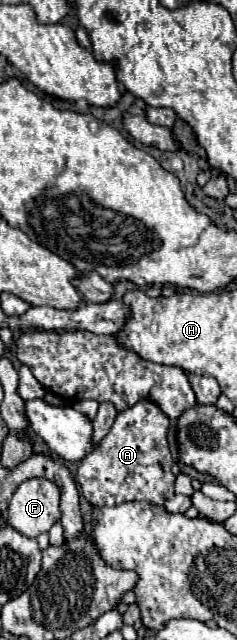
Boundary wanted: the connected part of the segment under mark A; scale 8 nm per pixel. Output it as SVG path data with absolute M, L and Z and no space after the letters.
M139 401L131 409L119 413L107 437L81 461L75 473L83 497L93 507L111 507L127 501L163 505L171 499L175 495L175 475L171 473L173 457L167 445L167 431L169 419L151 401Z

